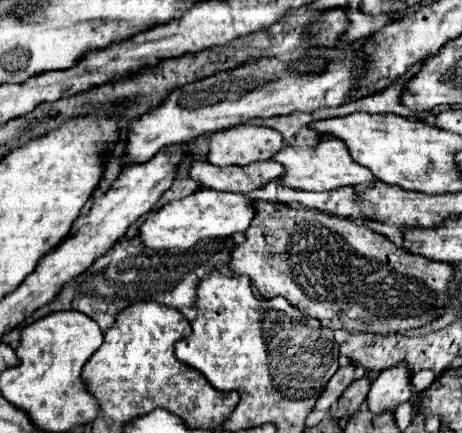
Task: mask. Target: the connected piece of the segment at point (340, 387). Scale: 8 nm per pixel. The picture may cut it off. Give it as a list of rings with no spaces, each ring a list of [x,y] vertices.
[[[349,361],[347,365],[343,365],[327,383],[327,389],[323,391],[323,395],[319,397],[315,409],[321,409],[321,411],[329,411],[329,407],[341,397],[341,393],[349,387],[349,383],[355,379],[355,365],[353,361]]]

